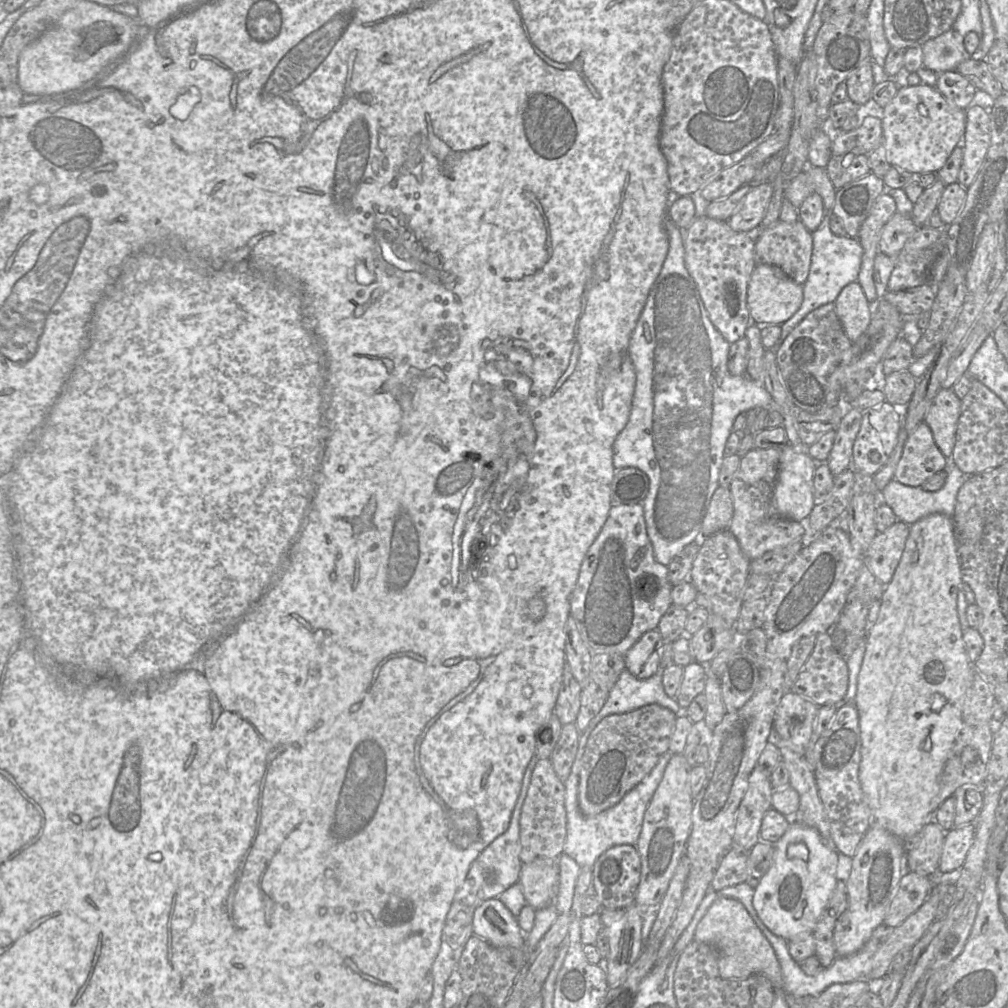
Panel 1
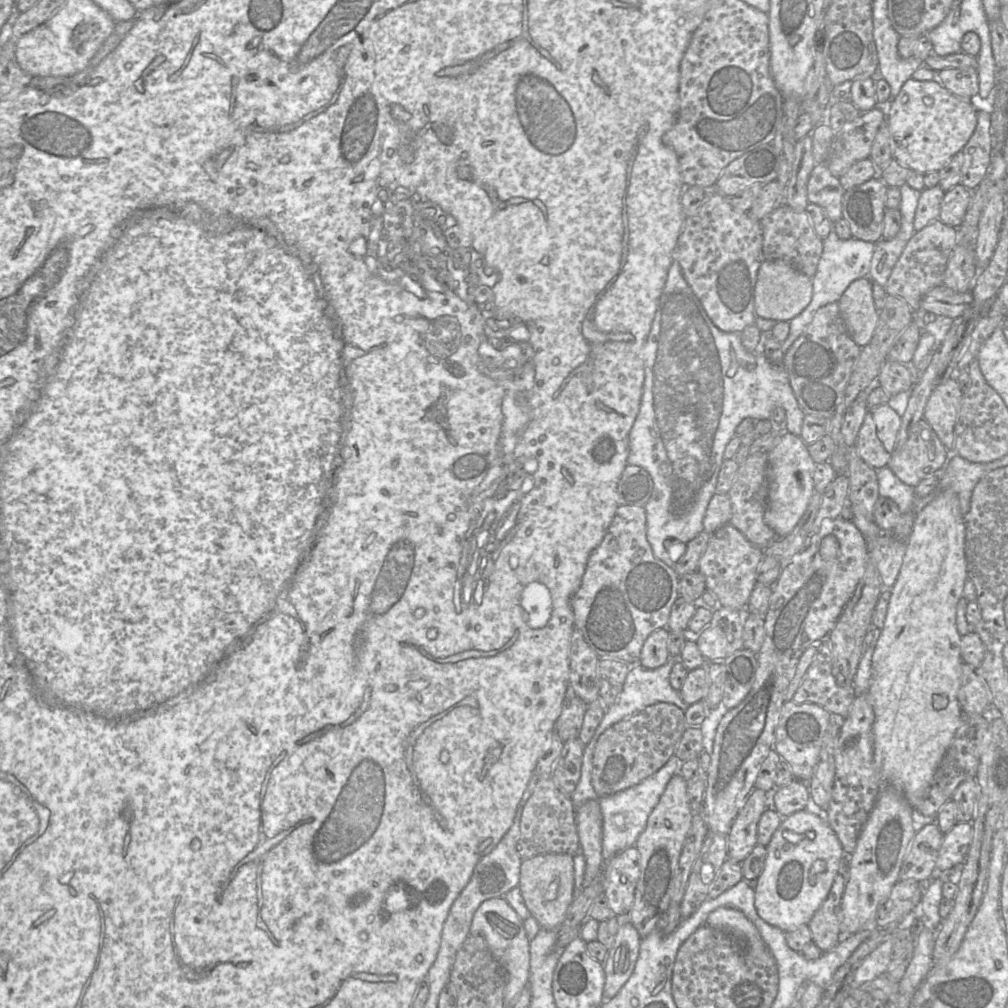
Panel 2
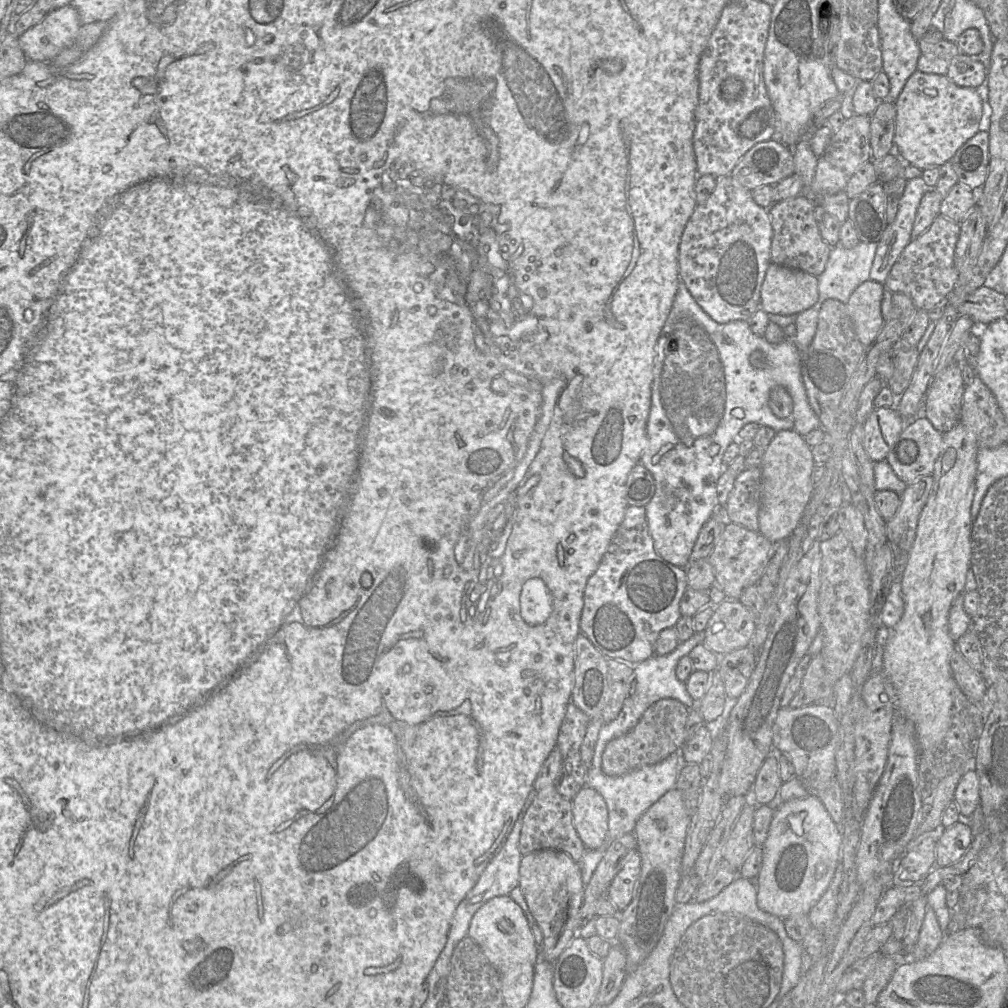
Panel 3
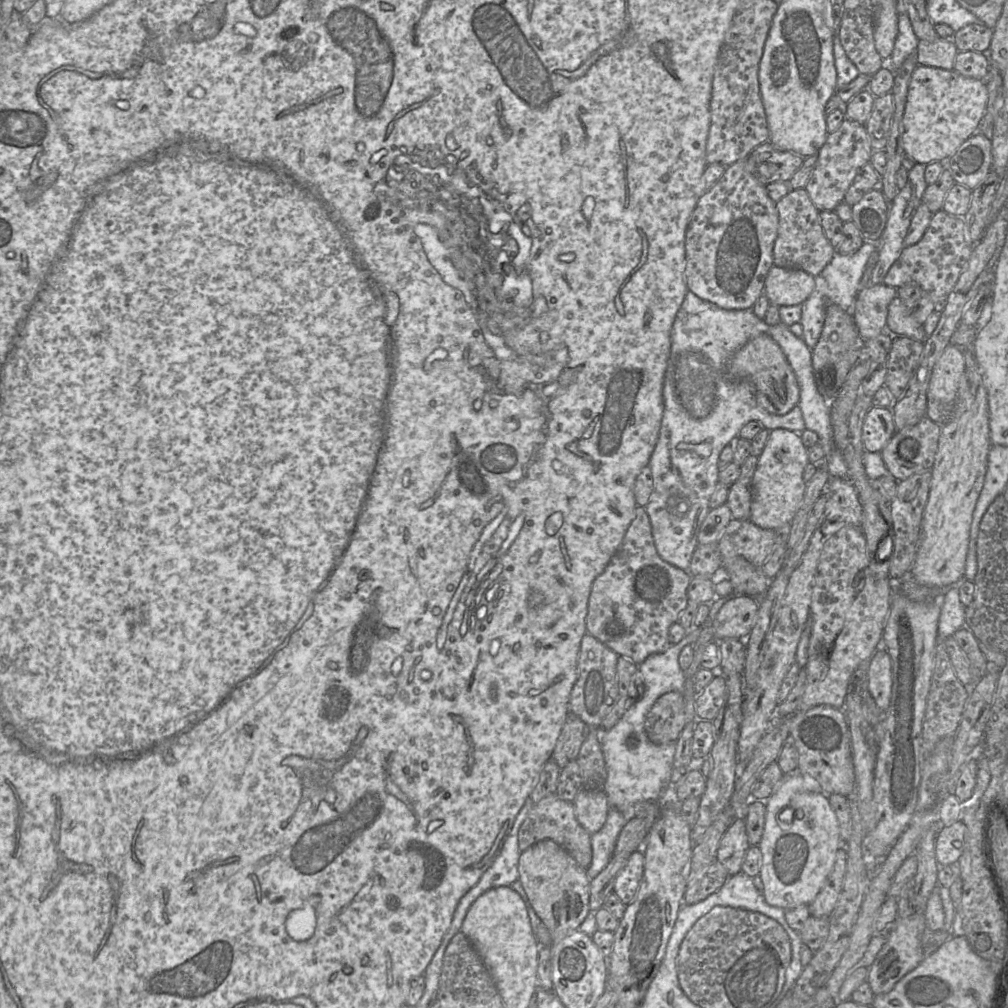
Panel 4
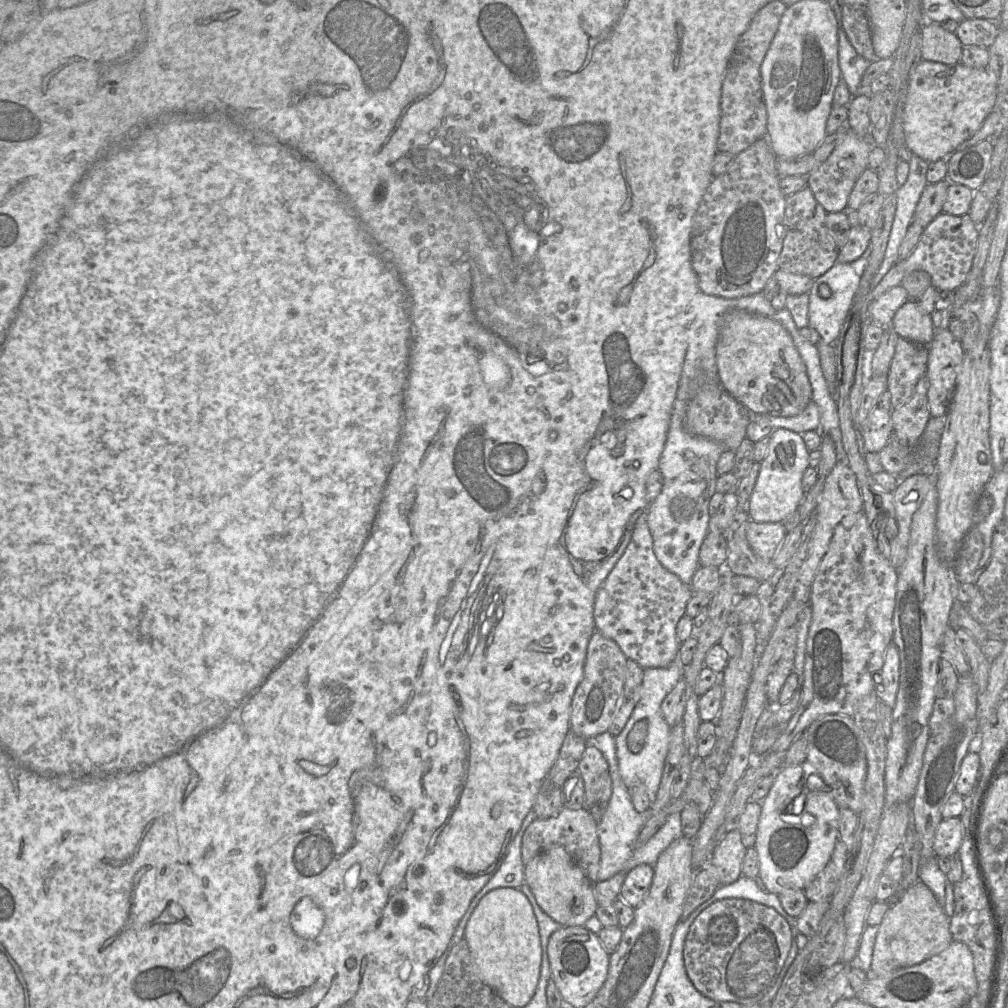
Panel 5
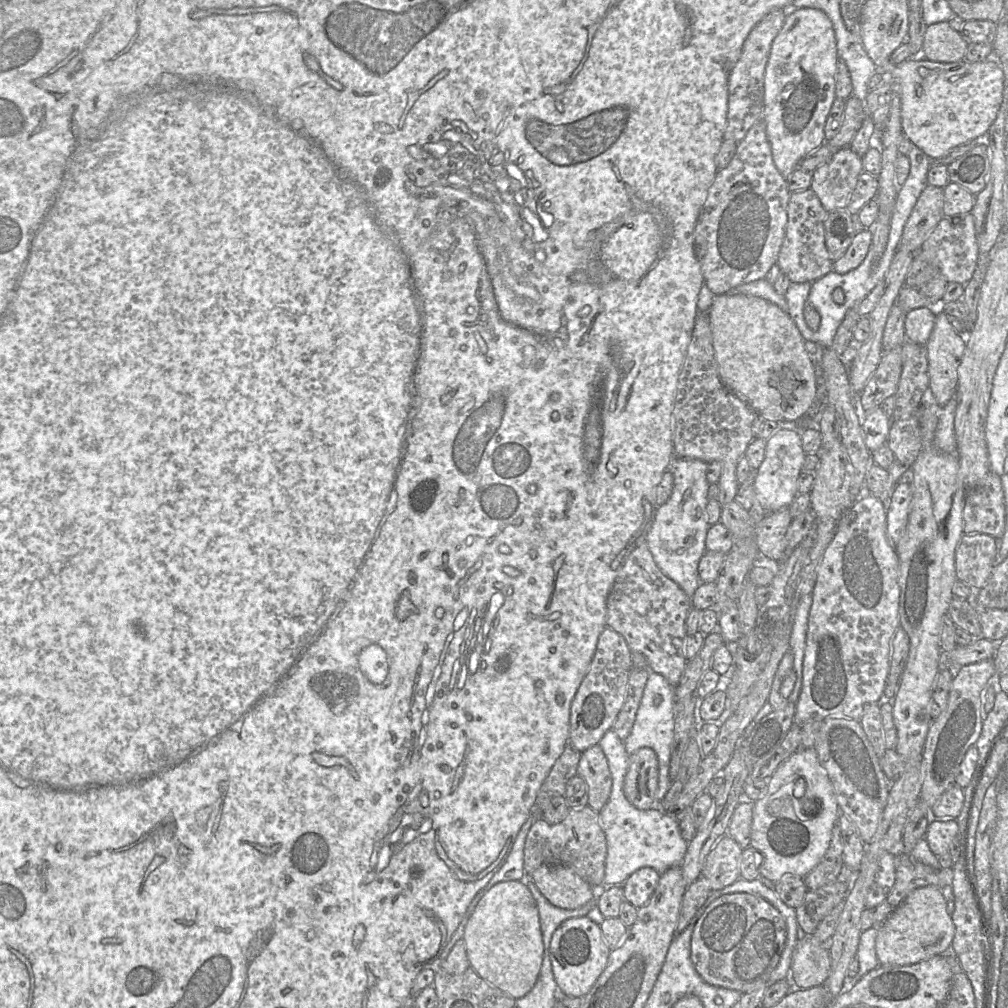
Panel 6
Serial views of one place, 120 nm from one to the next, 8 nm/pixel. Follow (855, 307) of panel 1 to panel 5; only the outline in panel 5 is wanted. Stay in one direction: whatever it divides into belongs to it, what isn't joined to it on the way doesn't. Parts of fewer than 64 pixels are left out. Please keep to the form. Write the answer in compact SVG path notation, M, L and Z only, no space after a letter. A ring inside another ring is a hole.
M902 285L895 286L868 304L869 320L884 328L891 328L897 310L910 300Z

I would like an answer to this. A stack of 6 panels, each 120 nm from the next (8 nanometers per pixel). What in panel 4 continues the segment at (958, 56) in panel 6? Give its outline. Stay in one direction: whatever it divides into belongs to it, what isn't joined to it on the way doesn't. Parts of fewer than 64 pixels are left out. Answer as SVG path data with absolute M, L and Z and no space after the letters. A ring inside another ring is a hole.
M939 38L934 42L918 41L918 64L952 70L958 53L955 43L951 40Z

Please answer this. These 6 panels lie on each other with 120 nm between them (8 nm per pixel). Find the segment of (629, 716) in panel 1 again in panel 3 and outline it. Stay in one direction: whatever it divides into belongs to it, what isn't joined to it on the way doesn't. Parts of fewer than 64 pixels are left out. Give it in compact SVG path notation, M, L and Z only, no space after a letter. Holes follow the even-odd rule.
M663 698L650 705L630 731L607 743L602 754L601 770L607 776L621 776L645 766L659 763L670 754L679 752L686 741L686 721L690 709L674 698Z

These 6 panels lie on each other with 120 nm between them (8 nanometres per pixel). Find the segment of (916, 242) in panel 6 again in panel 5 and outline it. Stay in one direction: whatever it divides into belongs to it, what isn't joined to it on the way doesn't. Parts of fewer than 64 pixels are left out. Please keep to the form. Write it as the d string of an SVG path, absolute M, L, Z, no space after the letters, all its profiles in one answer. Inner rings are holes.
M945 179L926 185L916 206L914 223L918 223L923 228L926 228L935 217L942 213L942 206L950 184L951 182Z

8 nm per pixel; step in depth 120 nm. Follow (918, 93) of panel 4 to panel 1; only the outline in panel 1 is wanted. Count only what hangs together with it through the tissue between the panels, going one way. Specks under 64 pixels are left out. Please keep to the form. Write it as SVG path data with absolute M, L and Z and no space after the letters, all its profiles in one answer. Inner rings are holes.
M903 76L890 79L895 79L899 88L894 98L882 109L883 145L888 162L891 166L909 171L914 176L937 173L954 148L962 143L966 127L965 109L958 108L949 102L936 87L921 83L909 86L903 82Z

